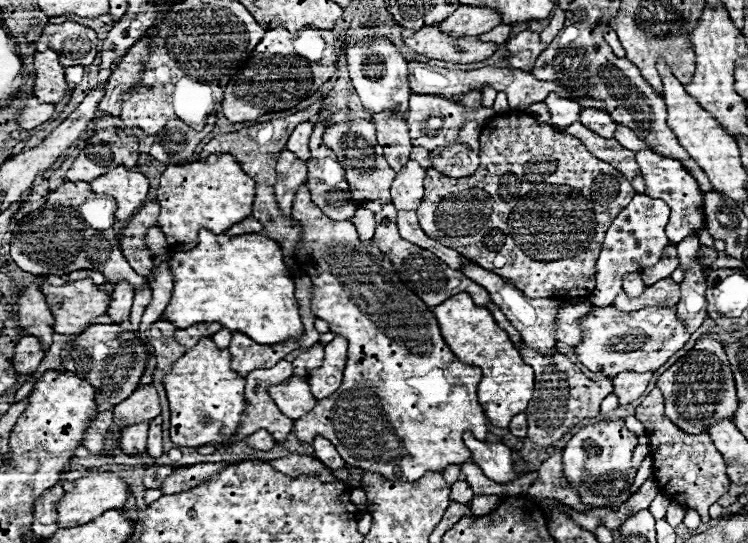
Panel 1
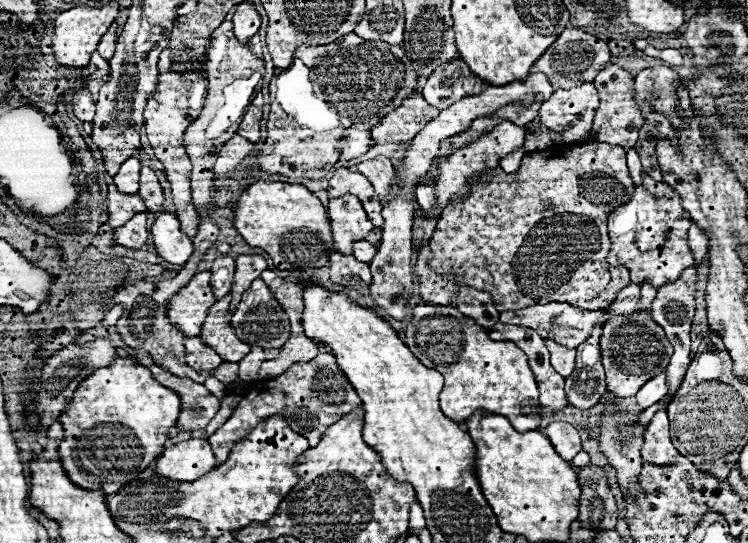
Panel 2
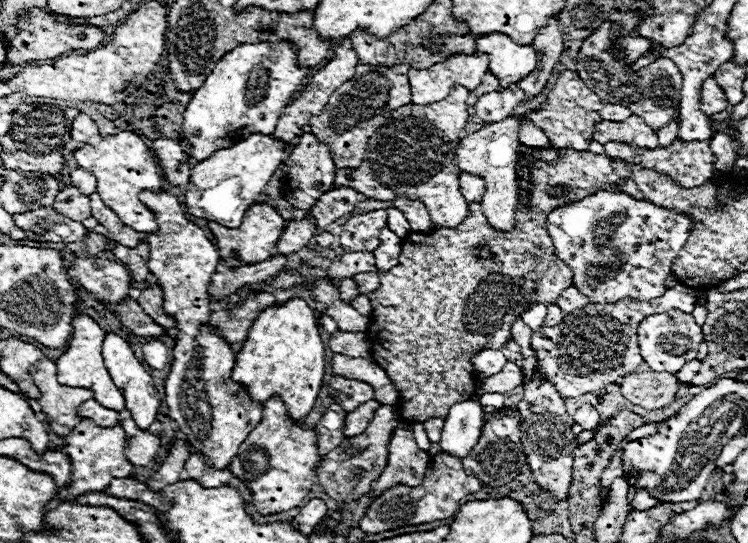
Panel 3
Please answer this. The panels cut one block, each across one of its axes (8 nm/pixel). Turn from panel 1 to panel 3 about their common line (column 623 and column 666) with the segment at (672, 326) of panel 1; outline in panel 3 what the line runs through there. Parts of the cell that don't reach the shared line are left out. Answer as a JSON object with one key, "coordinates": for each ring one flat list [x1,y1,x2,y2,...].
{"coordinates":[[672,308,662,314,648,316,638,328,638,340,640,340,640,352,644,356,644,362,650,366,652,372,676,374,686,362,696,358,698,346,704,338,702,338,702,328,694,322,692,314]]}

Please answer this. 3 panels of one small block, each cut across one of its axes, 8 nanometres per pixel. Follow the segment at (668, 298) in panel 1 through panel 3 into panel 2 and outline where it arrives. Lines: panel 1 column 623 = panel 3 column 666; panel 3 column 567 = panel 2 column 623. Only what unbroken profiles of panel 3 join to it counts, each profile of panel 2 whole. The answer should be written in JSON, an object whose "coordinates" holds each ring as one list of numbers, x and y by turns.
{"coordinates":[[642,282,642,308,634,314,622,314,612,320,608,320,602,326,602,336,608,332,606,338,600,336,600,350,602,350,602,364,606,368,606,384,612,388,612,392,620,398,634,396,648,378,656,376,656,372,662,372,668,368,668,360,672,356,672,346,664,334,664,330,654,324,648,316,648,304,656,296,656,286,650,282]]}

